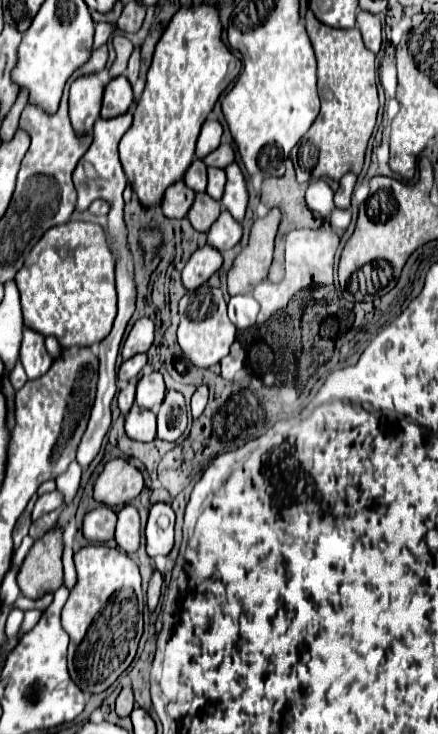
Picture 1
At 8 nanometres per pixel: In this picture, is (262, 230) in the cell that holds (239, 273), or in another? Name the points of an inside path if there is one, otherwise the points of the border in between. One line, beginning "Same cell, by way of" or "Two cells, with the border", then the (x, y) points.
Same cell, by way of (255, 252)

